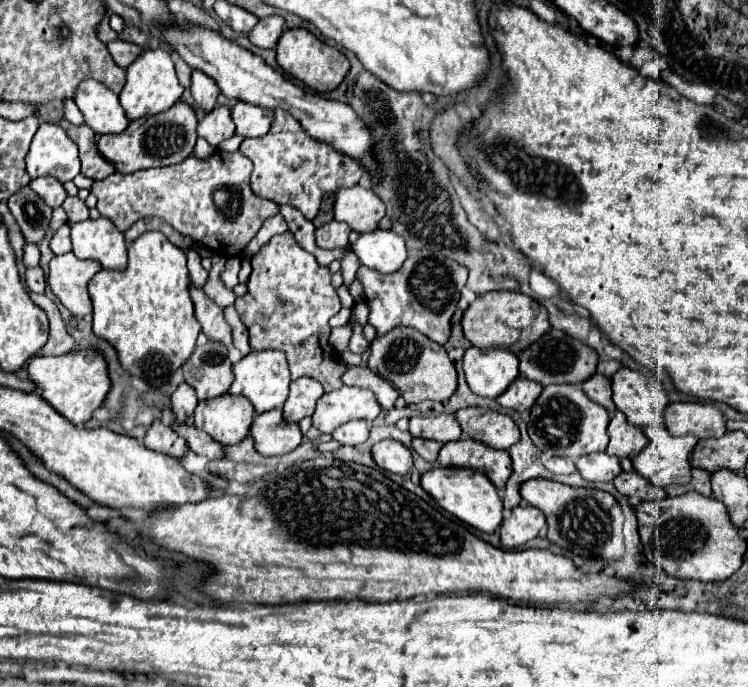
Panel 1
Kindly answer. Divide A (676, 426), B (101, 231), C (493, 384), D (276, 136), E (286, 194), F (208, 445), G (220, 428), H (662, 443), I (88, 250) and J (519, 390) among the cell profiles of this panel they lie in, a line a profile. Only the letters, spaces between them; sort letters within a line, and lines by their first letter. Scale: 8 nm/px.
A
B I
C
D E
F
G
H
J

